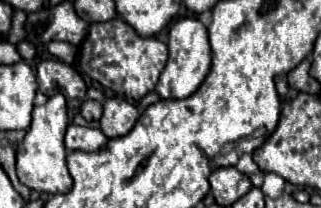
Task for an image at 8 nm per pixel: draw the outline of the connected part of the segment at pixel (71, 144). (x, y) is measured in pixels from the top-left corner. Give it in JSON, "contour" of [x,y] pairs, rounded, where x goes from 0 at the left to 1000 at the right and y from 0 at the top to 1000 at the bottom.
{"contour":[[[212,606],[206,625],[206,712],[212,721],[255,721],[255,731],[299,731],[336,683],[336,663],[280,606]]]}

